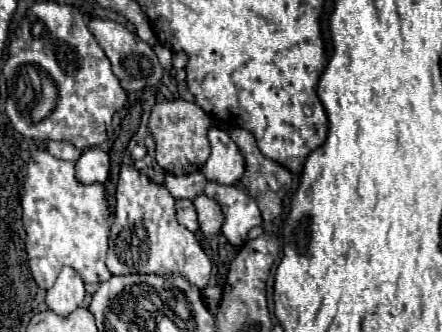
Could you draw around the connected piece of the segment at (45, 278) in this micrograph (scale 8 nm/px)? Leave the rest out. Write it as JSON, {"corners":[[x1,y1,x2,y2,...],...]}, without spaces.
{"corners":[[39,149,29,161,21,207,27,231,25,247,29,269,39,287,49,289,65,265,77,269,85,283,103,283,111,279,105,267,105,255,113,217,107,211,103,185,81,185,75,179,75,163,55,159,45,149]]}

